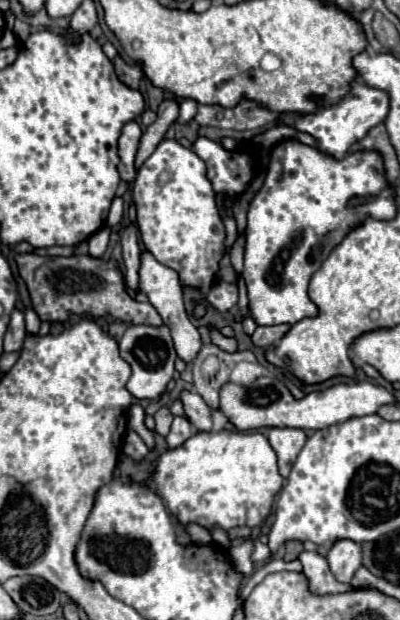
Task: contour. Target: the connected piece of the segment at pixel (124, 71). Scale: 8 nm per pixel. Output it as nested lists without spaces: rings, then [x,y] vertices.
[[[115,57],[115,69],[117,69],[117,77],[125,83],[125,85],[129,85],[129,87],[133,87],[133,89],[137,89],[139,87],[139,81],[141,81],[141,77],[143,77],[143,67],[141,65],[135,65],[135,67],[131,67],[131,65],[127,65],[125,61],[123,61],[123,57]]]

